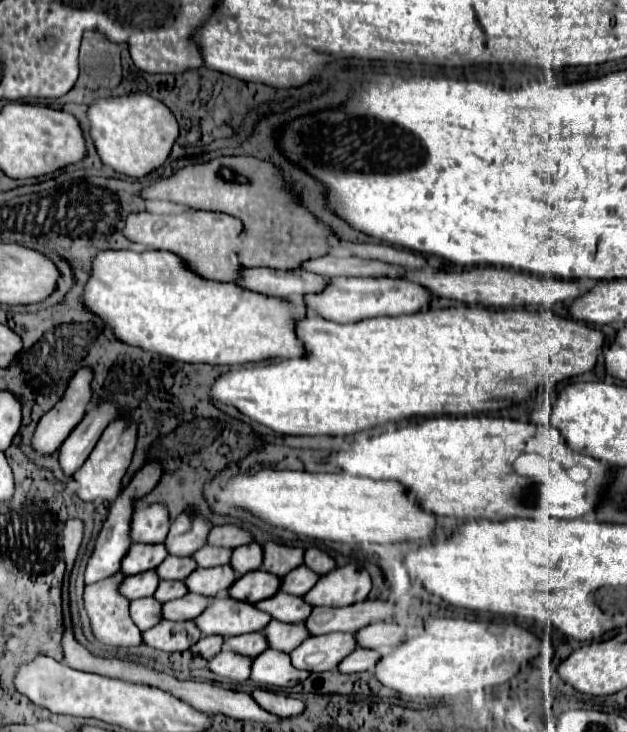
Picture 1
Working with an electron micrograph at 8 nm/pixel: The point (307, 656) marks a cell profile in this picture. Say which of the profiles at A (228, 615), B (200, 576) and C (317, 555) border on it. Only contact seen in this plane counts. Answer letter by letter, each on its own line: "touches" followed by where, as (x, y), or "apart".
A: apart
B: apart
C: apart

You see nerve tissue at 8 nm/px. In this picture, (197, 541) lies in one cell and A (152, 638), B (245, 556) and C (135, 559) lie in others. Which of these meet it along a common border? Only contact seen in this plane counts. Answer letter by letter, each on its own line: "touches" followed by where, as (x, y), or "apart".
A: apart
B: apart
C: touches (165, 549)

